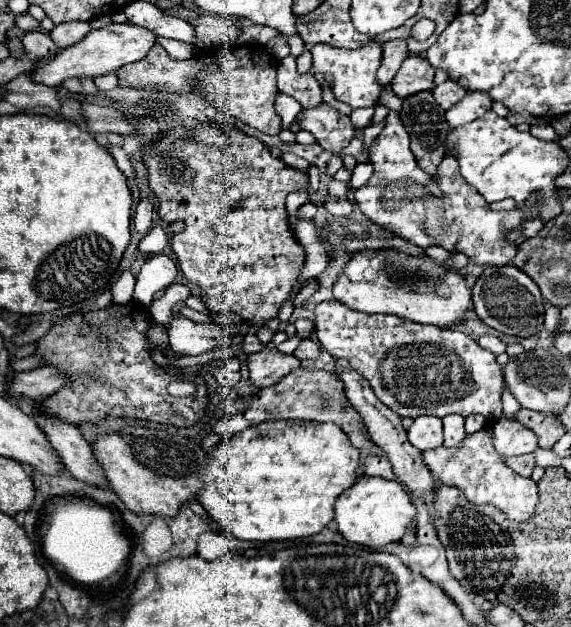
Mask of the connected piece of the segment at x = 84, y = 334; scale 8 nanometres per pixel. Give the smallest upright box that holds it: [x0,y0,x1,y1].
[34,301,208,427]

